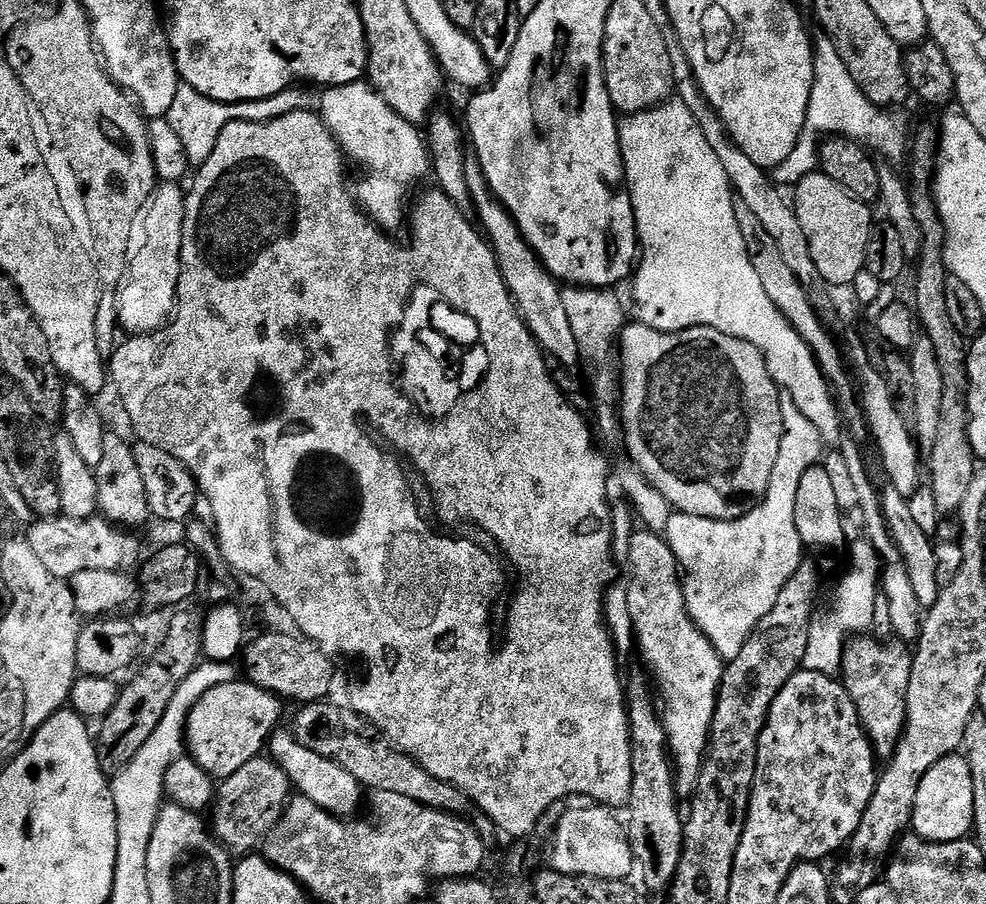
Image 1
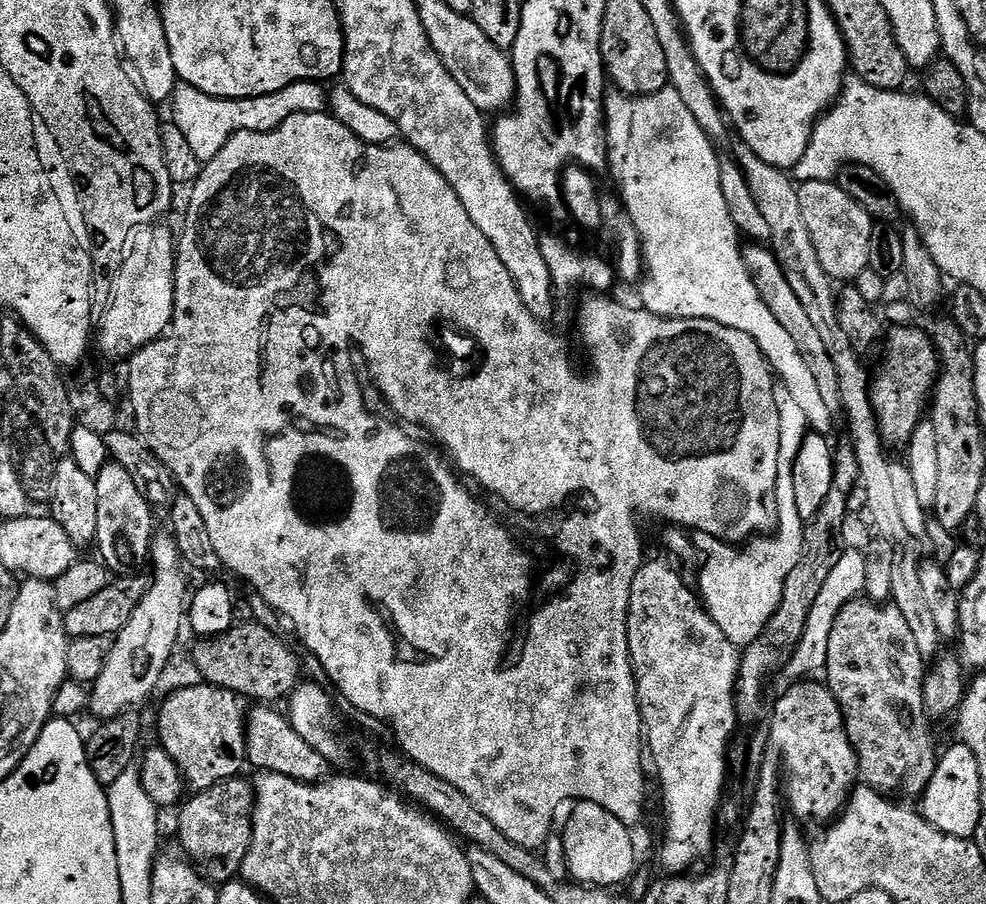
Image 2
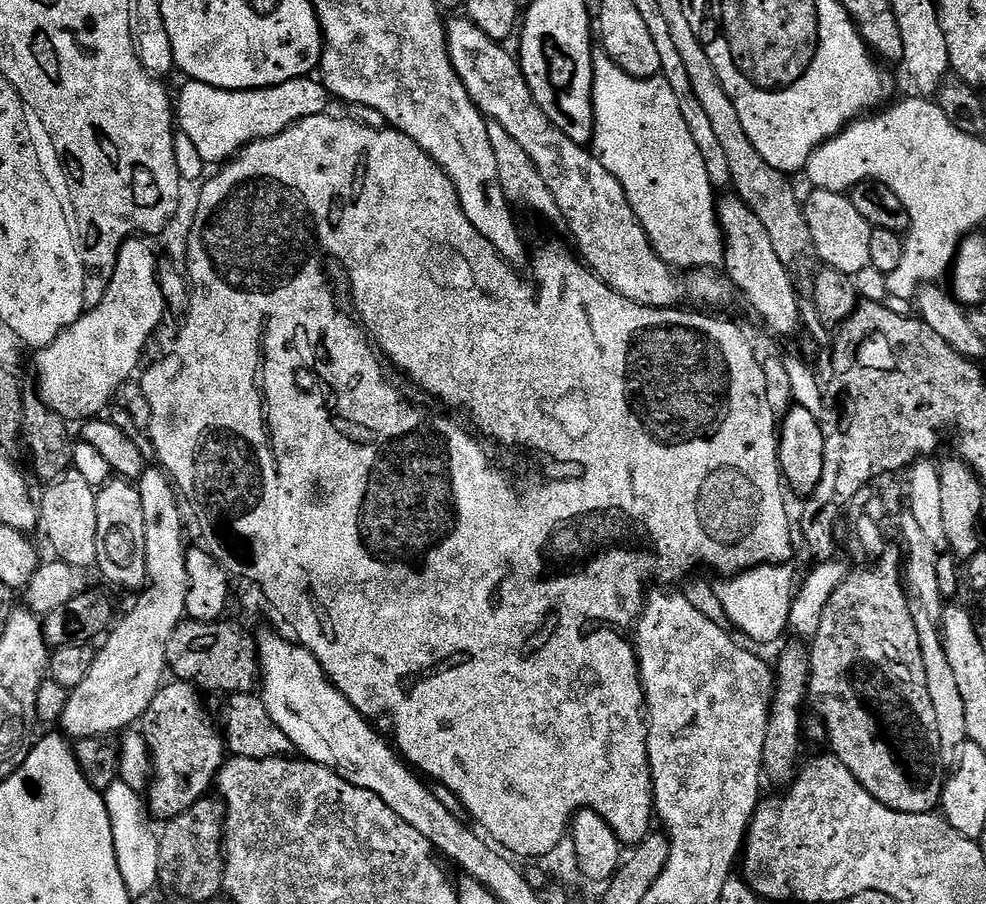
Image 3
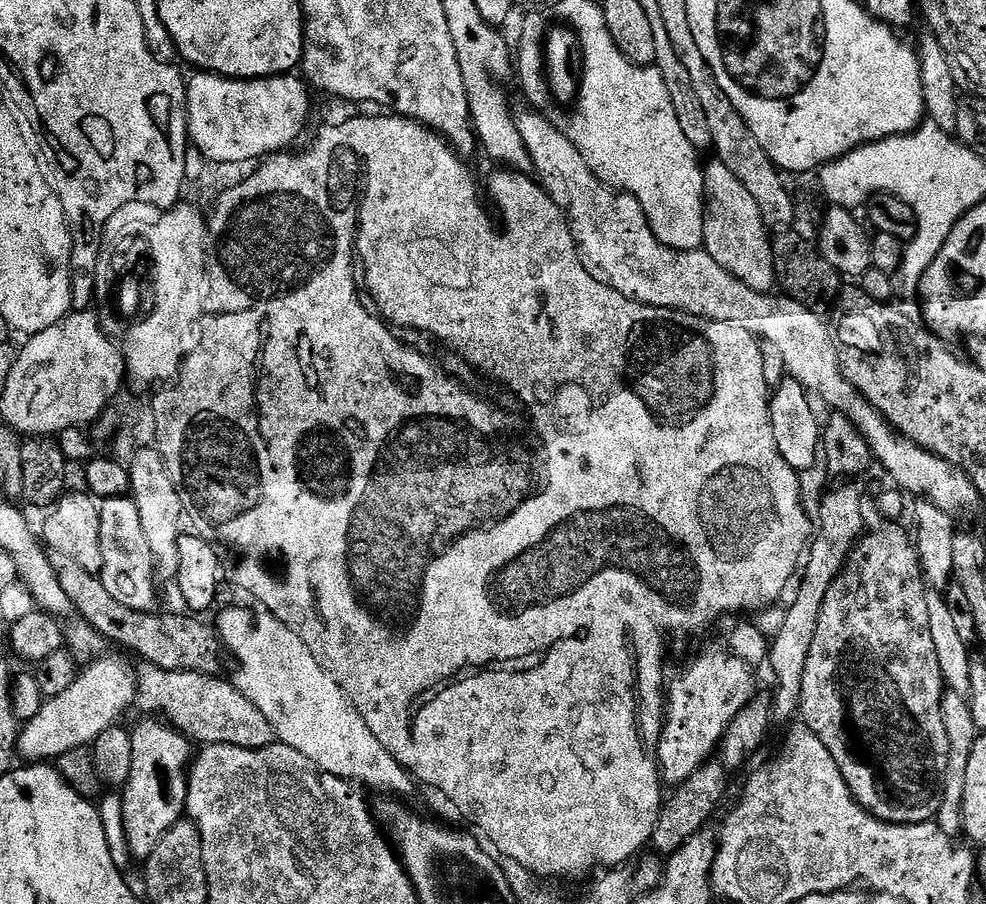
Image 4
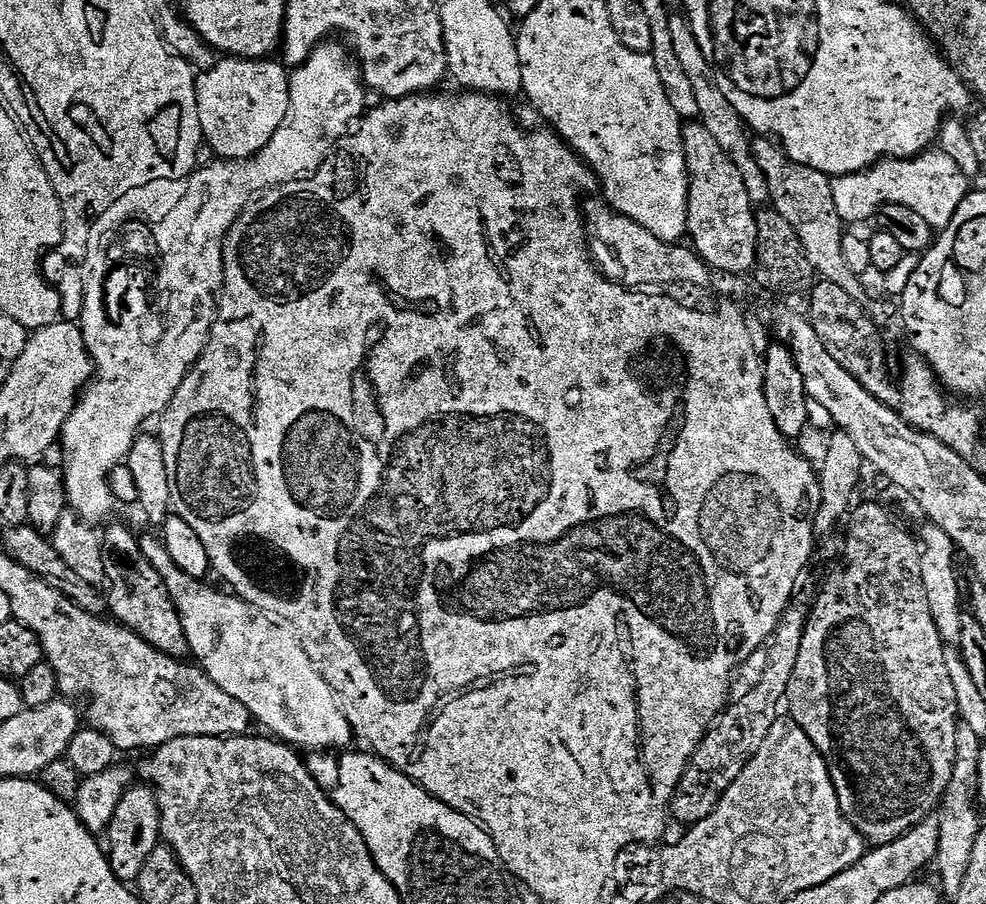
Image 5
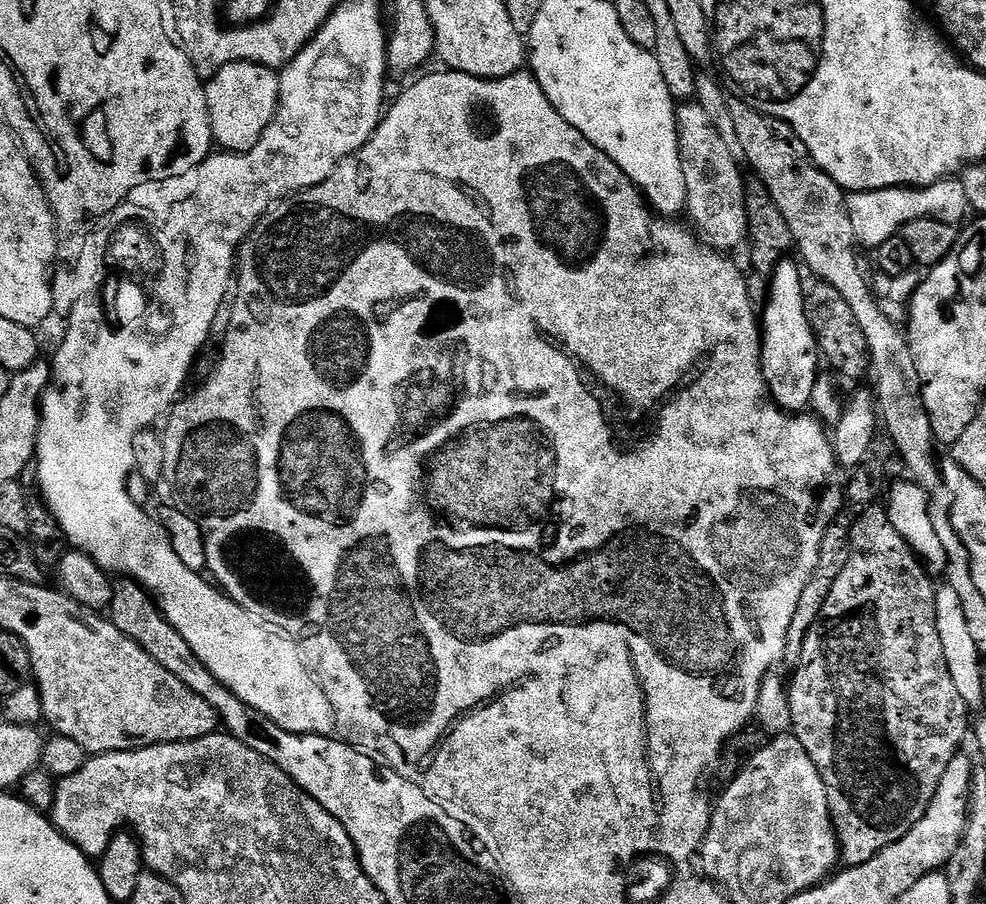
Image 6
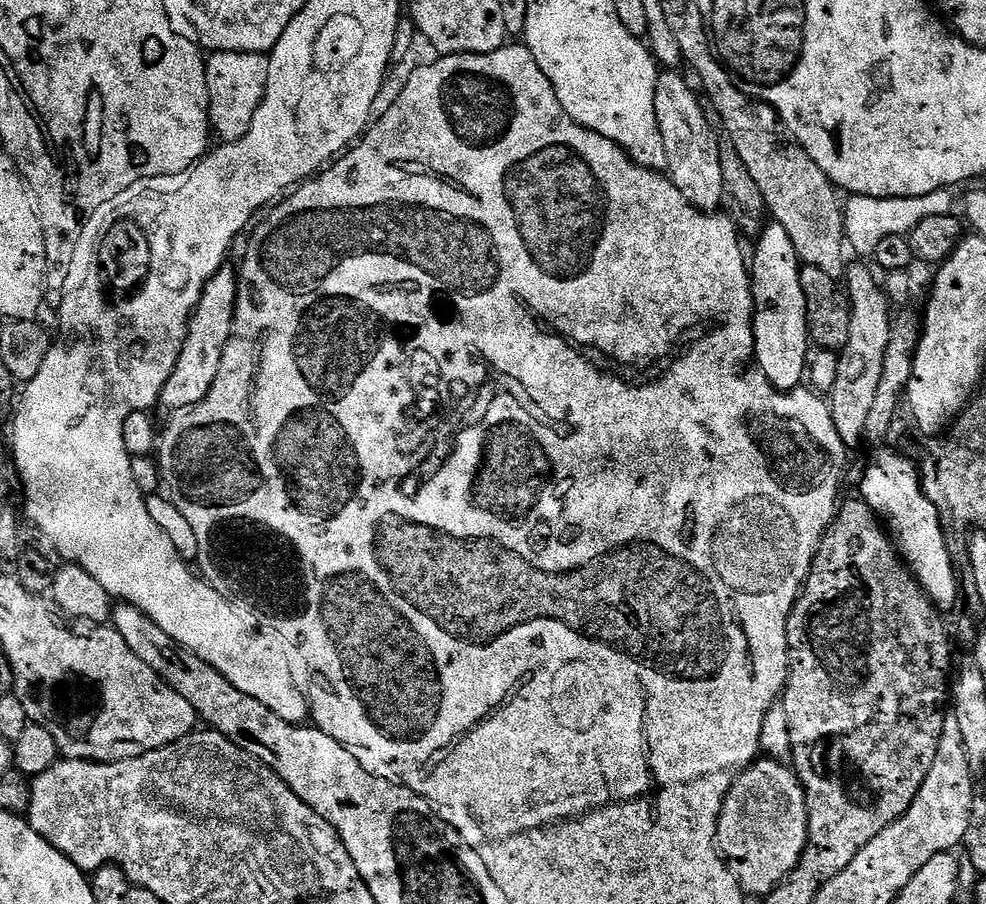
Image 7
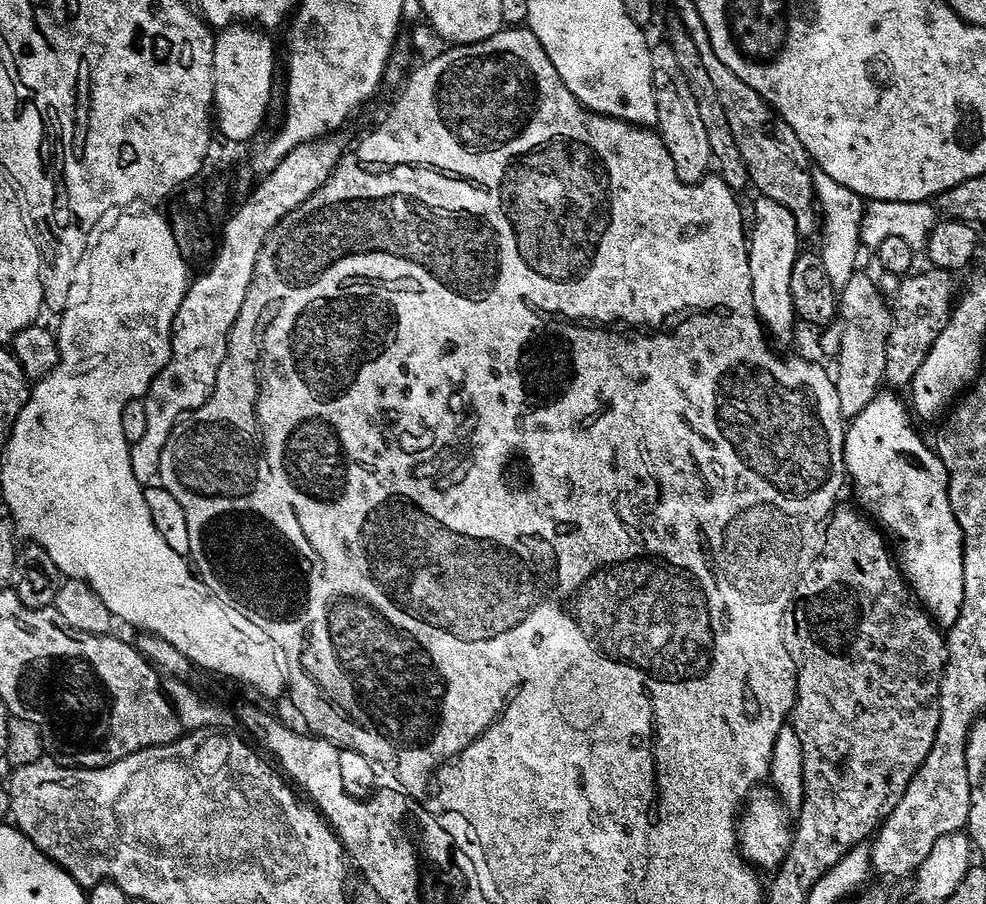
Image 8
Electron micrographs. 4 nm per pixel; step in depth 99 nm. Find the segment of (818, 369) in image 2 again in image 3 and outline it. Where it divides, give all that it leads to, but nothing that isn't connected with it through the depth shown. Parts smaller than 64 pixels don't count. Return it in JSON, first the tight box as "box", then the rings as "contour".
{"box":[716,194,801,336],"contour":[[[724,194],[719,197],[716,206],[716,218],[720,225],[720,234],[724,238],[723,267],[731,281],[733,289],[748,299],[748,304],[782,336],[788,336],[797,327],[801,327],[801,297],[796,297],[796,288],[792,285],[789,265],[774,254],[774,246],[770,243],[770,234],[766,234],[766,226],[758,222],[758,214],[746,206],[746,202],[735,194]]]}

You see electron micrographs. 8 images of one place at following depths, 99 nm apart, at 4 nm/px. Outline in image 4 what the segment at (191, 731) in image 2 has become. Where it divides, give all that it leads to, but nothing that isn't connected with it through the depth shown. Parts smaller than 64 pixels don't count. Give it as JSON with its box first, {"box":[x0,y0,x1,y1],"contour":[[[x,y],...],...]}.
{"box":[122,718,194,862],"contour":[[[144,718],[137,728],[131,729],[134,762],[130,766],[130,778],[122,789],[122,818],[126,830],[126,846],[133,861],[143,862],[162,842],[162,834],[185,819],[188,806],[188,769],[194,759],[194,744],[179,728],[169,726],[160,718]]]}

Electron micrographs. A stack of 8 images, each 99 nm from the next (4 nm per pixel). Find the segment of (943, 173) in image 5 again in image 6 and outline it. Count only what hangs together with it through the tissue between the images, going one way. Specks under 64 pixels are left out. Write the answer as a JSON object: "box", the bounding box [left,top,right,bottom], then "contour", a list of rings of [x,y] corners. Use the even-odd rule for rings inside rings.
{"box":[846,178,970,250],"contour":[[[941,178],[927,186],[917,188],[920,188],[917,192],[903,192],[904,188],[899,186],[851,193],[847,197],[846,203],[850,214],[850,226],[854,226],[857,241],[863,247],[865,244],[868,250],[875,250],[882,242],[886,242],[886,238],[890,234],[890,228],[884,221],[888,216],[888,208],[905,208],[909,217],[931,216],[934,220],[941,220],[953,226],[959,225],[969,215],[970,207],[959,179]],[[868,208],[870,211],[876,212],[876,216],[880,220],[868,220]]]}

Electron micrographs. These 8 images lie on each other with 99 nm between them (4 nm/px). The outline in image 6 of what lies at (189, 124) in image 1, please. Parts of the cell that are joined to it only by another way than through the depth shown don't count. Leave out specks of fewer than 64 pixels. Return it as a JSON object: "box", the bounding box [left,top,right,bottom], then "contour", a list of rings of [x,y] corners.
{"box":[204,62,280,152],"contour":[[[234,62],[216,69],[211,73],[210,79],[204,84],[204,97],[208,107],[208,117],[212,127],[213,141],[223,151],[245,152],[250,150],[258,142],[266,130],[266,126],[276,115],[276,105],[280,103],[280,77],[273,69],[261,64],[251,64],[250,62]]]}

